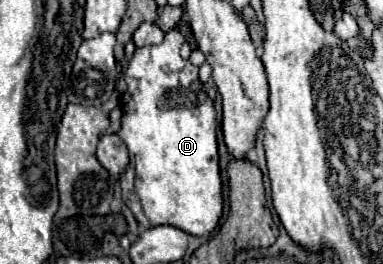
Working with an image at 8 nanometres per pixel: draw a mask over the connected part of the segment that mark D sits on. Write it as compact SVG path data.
M172 29L160 45L138 47L128 63L128 89L122 95L122 127L118 135L130 153L130 171L120 177L120 185L126 205L140 225L174 225L192 235L208 235L218 225L224 207L216 143L218 121L214 103L208 99L202 81L198 79L198 67L180 57L180 47L184 43L184 35L178 29Z

